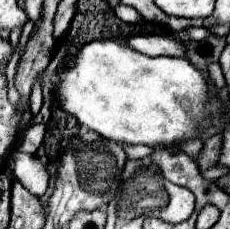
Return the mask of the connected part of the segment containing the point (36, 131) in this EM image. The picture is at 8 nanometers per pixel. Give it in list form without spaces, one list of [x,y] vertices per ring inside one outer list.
[[[34,124],[25,130],[20,140],[19,150],[24,153],[33,154],[40,147],[45,135],[45,124]]]

